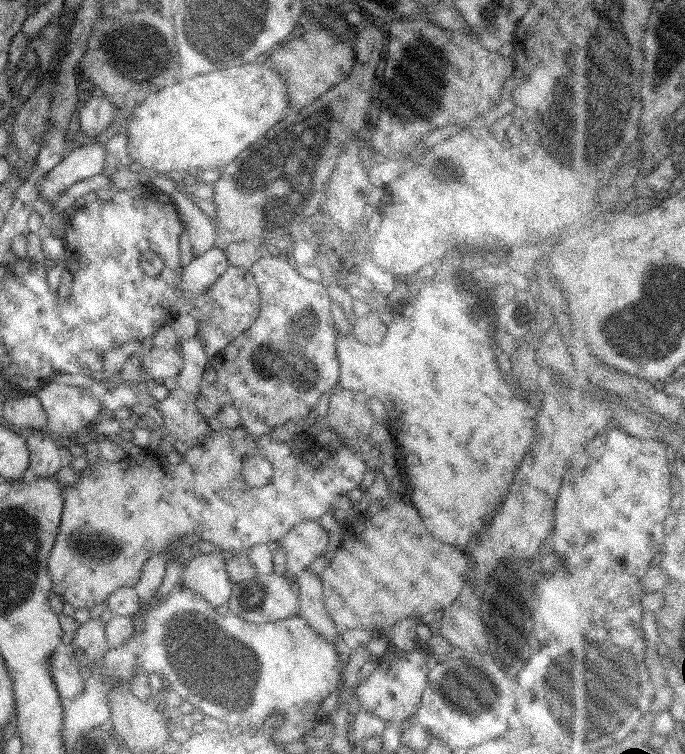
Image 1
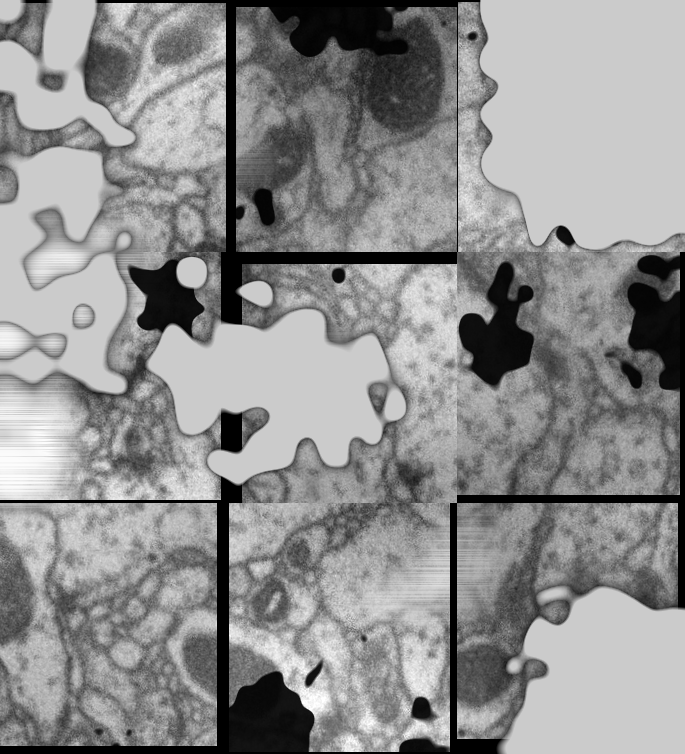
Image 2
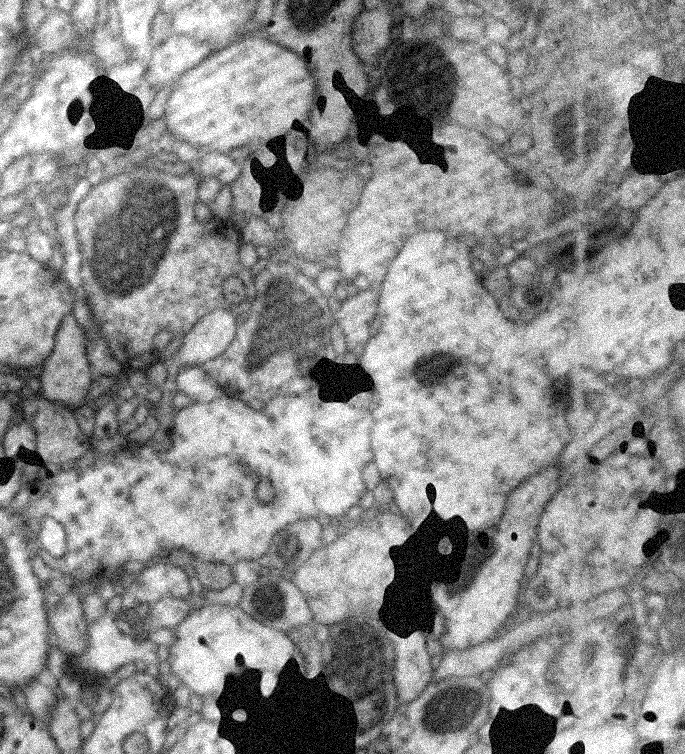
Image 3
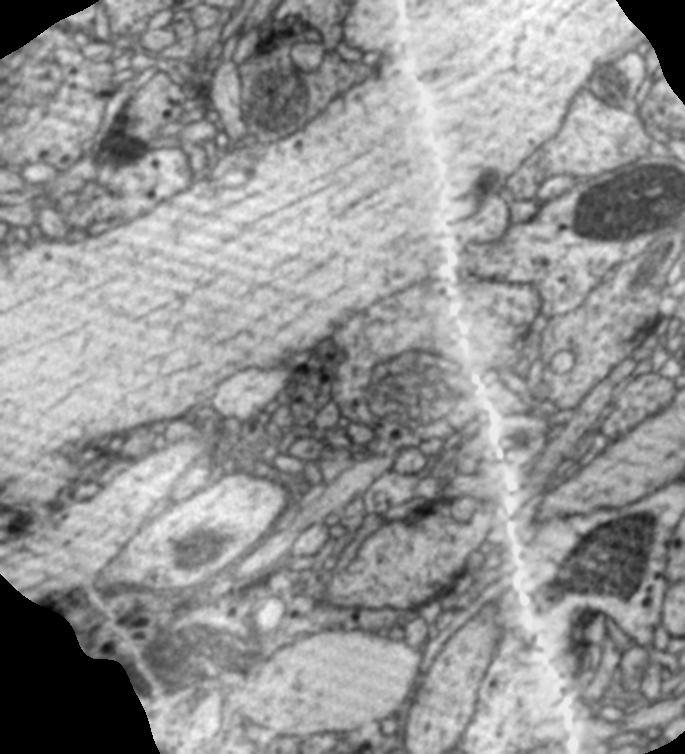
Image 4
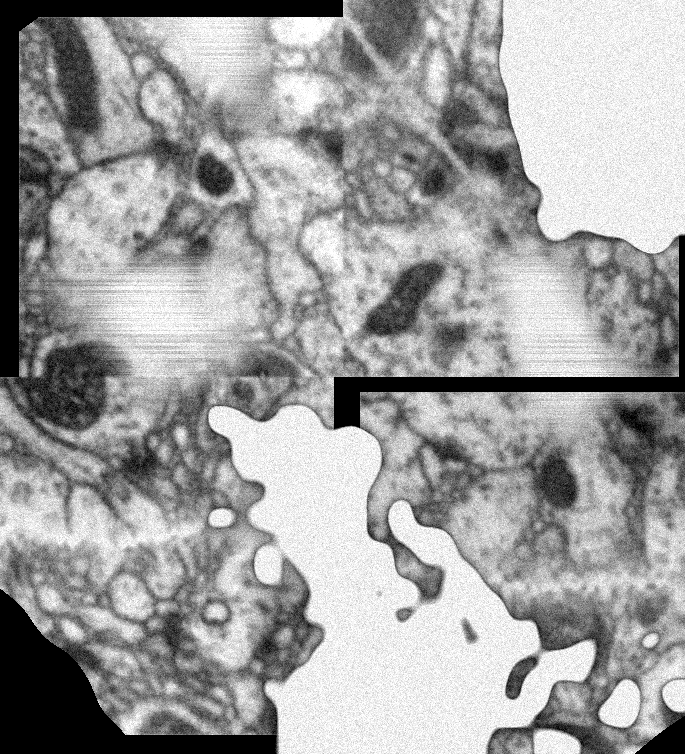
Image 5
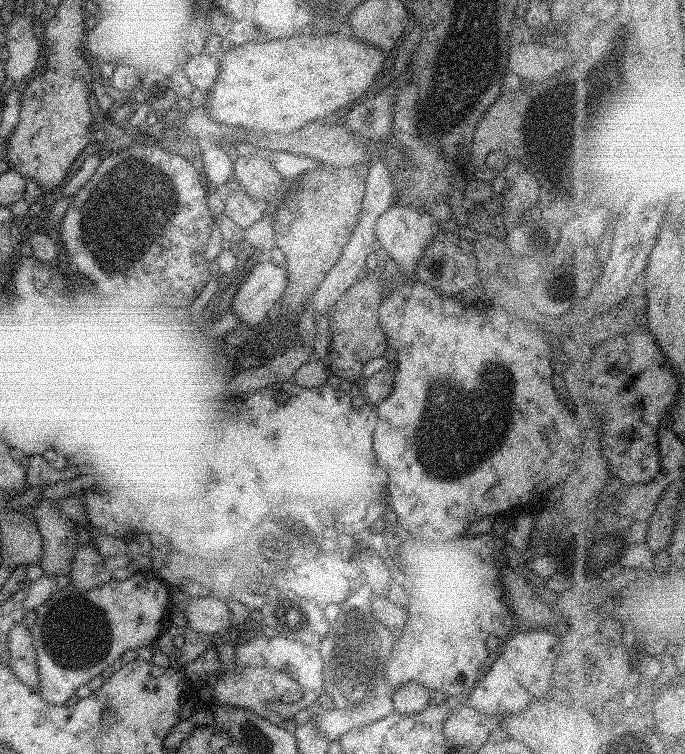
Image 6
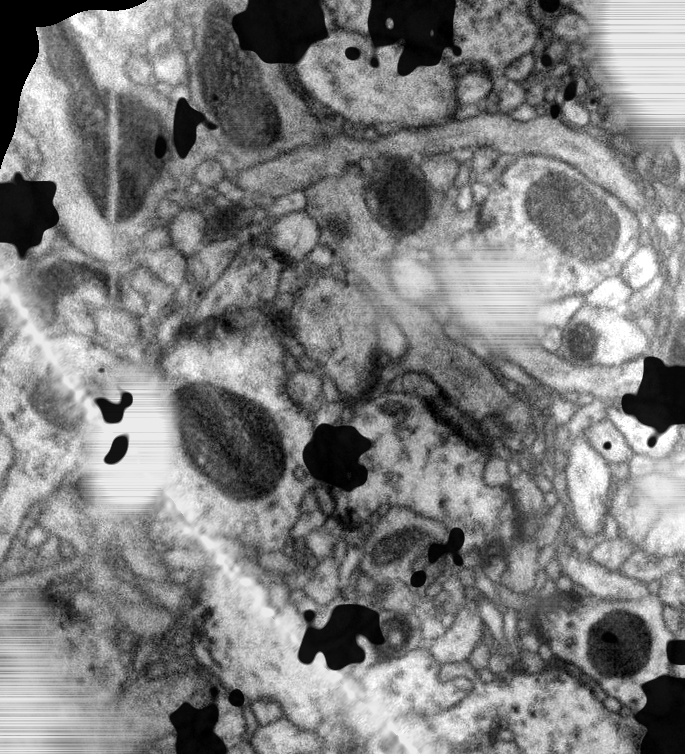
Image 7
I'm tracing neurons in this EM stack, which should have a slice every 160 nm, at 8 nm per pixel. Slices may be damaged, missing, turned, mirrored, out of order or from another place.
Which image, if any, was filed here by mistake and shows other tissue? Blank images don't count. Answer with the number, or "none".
4

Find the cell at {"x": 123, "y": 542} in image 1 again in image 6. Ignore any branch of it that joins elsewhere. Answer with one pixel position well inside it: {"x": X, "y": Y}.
{"x": 244, "y": 456}

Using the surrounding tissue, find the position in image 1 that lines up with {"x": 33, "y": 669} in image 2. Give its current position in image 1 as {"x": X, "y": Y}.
{"x": 23, "y": 655}

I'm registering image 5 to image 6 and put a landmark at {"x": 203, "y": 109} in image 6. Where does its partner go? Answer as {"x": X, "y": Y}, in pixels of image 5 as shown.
{"x": 74, "y": 269}

